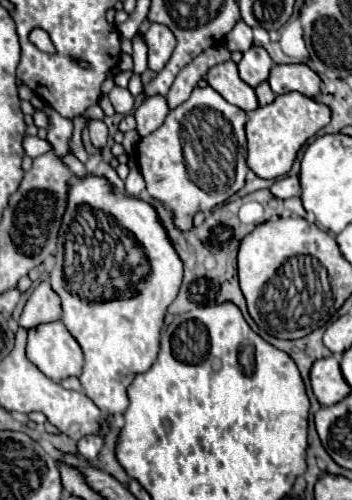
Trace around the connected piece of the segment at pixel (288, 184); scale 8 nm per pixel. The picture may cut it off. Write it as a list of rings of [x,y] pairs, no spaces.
[[[285,176],[281,180],[277,180],[271,186],[271,192],[275,198],[291,198],[291,196],[299,196],[301,194],[301,184],[299,184],[299,176]]]

